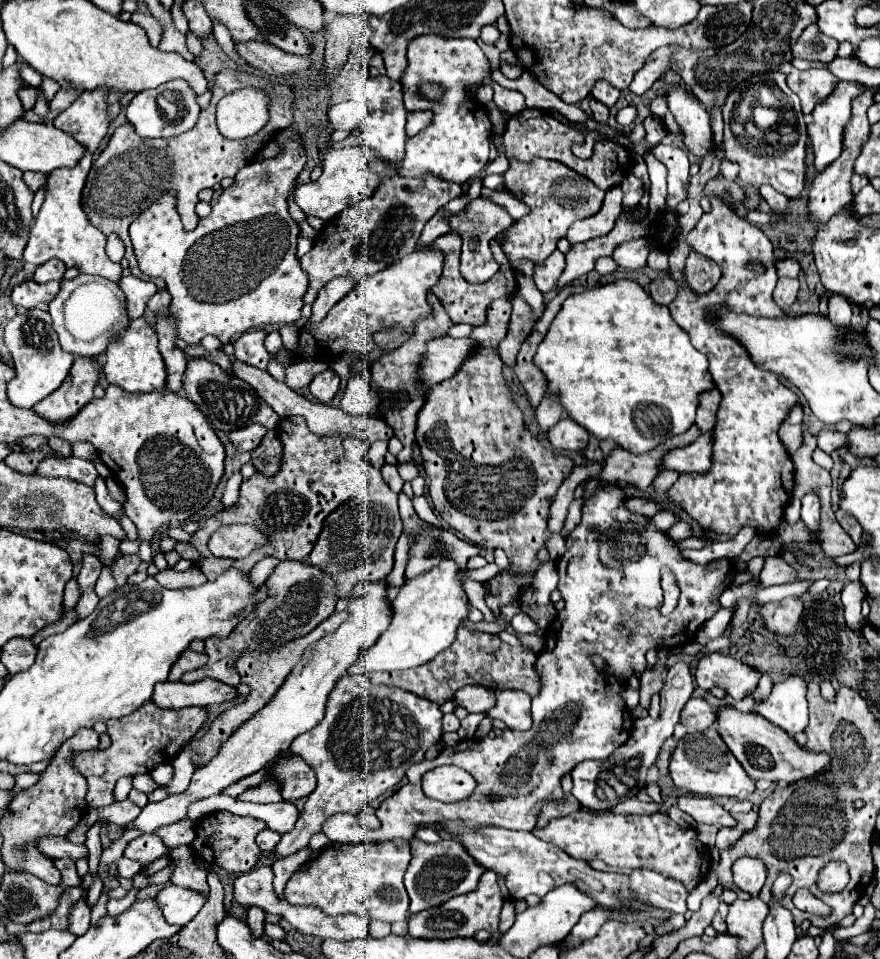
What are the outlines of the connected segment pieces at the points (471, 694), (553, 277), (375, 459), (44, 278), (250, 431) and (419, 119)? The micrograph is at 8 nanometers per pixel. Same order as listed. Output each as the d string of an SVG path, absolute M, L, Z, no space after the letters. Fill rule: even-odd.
M466 686L460 688L454 696L456 704L466 708L468 712L488 712L490 708L494 708L496 696L492 688L478 688L478 686Z
M556 250L556 252L552 252L548 256L546 262L534 266L534 282L536 282L536 288L542 294L550 292L556 286L556 282L558 282L558 278L560 278L562 272L564 272L564 260L558 260L558 250Z
M374 442L368 450L368 460L376 470L380 470L384 466L384 454L388 452L386 446L388 446L388 442Z
M48 260L46 264L38 266L34 272L34 280L36 282L50 282L50 280L62 280L66 272L66 266L62 264L62 260Z
M250 424L246 428L238 428L228 434L228 440L238 448L239 451L251 452L262 440L262 434L266 434L266 428L262 424Z
M410 112L408 114L408 124L406 124L406 134L408 136L418 134L420 130L424 130L426 126L432 124L432 118L434 118L432 112Z

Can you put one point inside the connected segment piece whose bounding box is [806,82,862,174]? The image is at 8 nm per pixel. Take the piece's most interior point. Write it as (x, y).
(825, 131)

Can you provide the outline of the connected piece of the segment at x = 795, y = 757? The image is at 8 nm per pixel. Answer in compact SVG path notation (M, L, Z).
M726 706L718 710L718 724L716 730L720 732L722 740L734 752L736 760L742 764L742 768L748 772L752 780L772 780L772 782L798 782L802 778L812 778L818 774L830 772L832 758L826 752L814 752L800 746L794 738L790 738L780 728L774 728L768 720L762 720L762 716L754 716L750 712L740 712L734 706Z

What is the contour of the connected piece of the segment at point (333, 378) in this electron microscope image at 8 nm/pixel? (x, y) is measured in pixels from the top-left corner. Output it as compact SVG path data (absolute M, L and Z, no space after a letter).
M324 370L320 374L316 374L310 382L310 394L318 400L318 402L330 402L338 390L338 384L340 384L340 378L338 374L334 374L334 370Z

